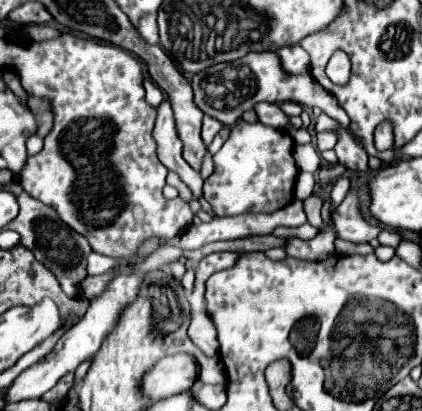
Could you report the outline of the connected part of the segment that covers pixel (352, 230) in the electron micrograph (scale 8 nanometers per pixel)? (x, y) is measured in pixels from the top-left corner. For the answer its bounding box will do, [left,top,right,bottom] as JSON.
[333,191,381,243]

